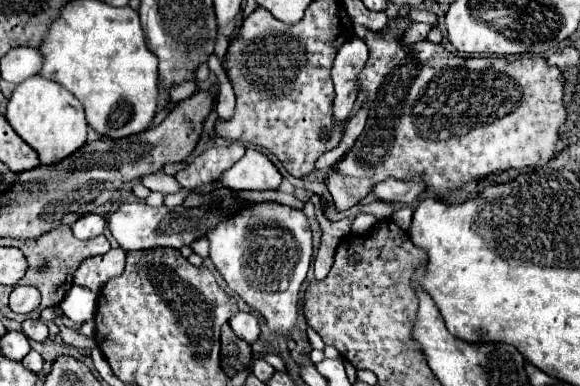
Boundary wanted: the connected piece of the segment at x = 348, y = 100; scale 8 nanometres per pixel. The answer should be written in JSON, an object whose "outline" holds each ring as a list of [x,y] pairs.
{"outline":[[[353,38],[339,48],[333,70],[331,70],[335,92],[337,92],[335,104],[333,104],[335,122],[347,122],[347,118],[351,116],[355,100],[359,96],[357,78],[367,58],[369,58],[369,50],[367,46],[363,46],[359,38]]]}

